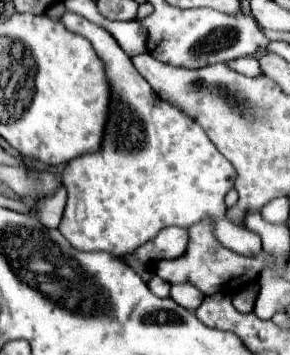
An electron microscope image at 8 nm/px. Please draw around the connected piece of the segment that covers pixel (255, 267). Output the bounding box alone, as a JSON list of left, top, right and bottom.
[156,220,274,296]

